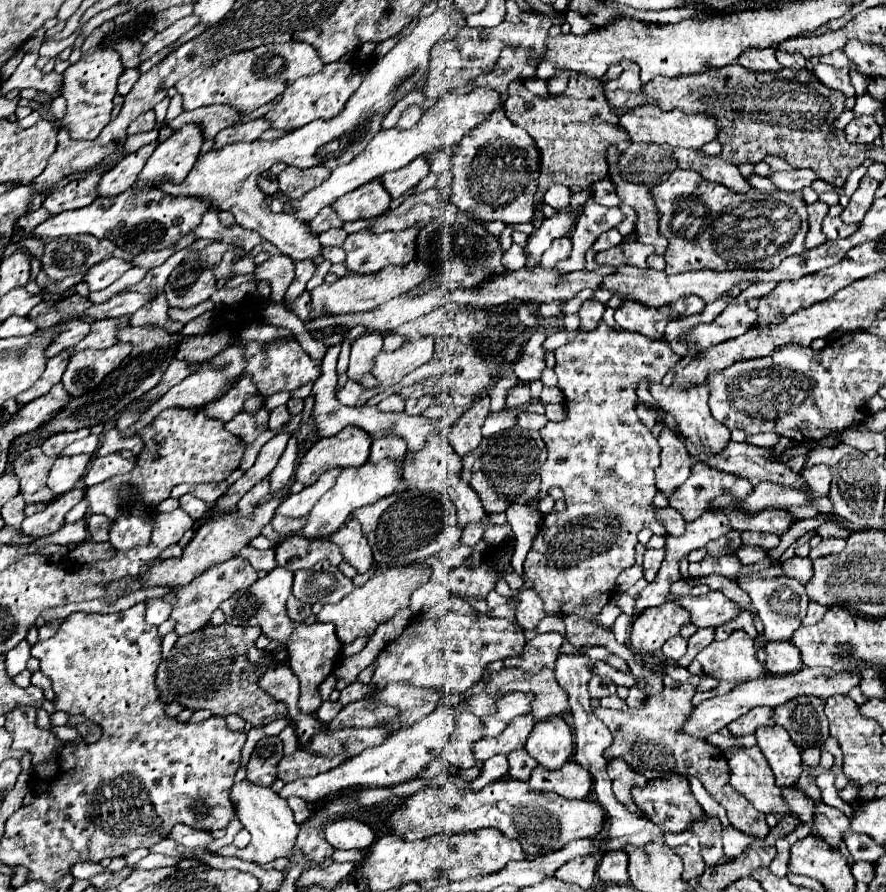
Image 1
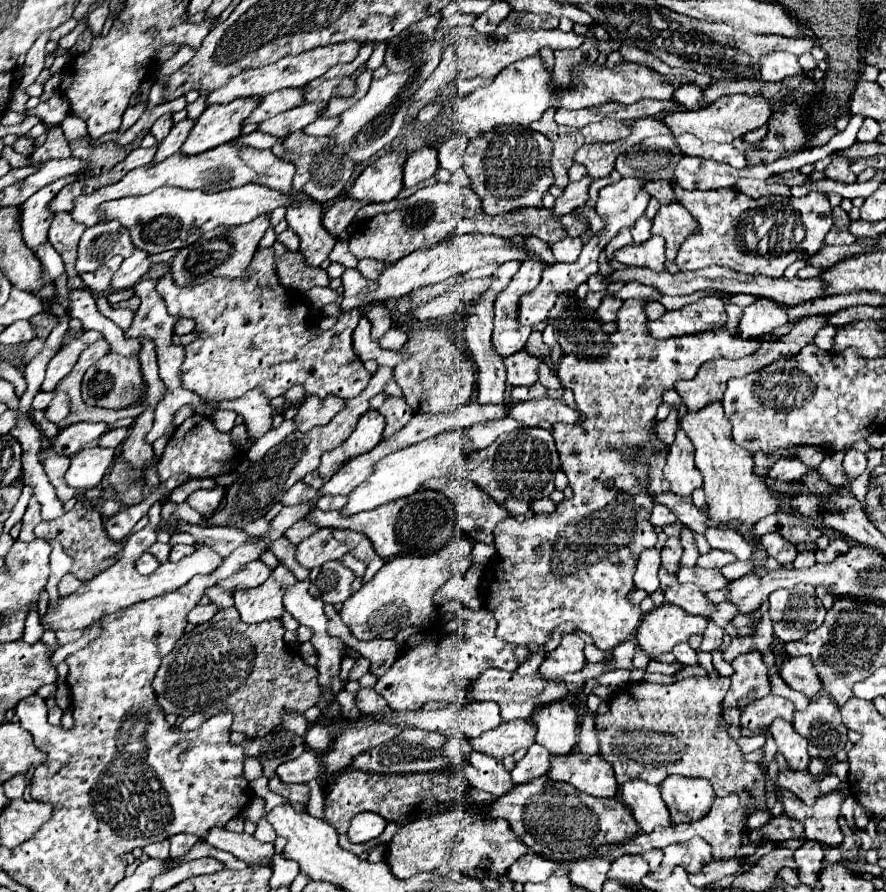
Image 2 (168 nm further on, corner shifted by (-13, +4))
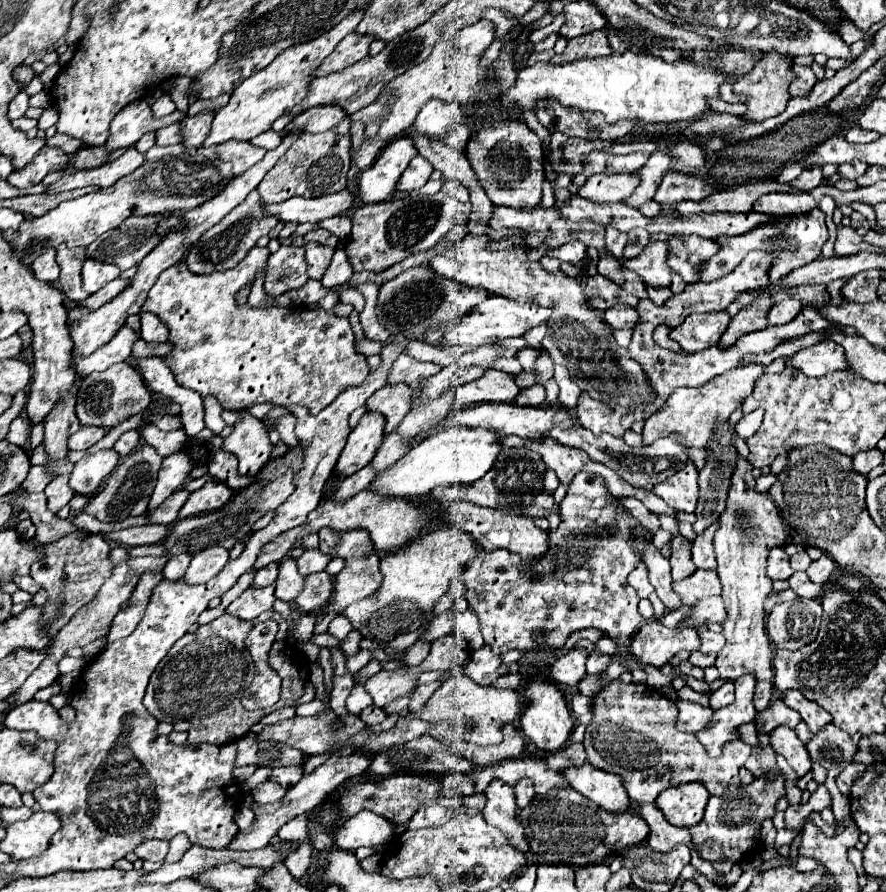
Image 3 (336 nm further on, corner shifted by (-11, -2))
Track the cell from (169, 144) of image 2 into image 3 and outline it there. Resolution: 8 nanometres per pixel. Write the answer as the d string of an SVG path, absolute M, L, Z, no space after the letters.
M204 111L196 117L186 117L182 121L182 135L184 135L184 145L186 147L200 147L212 127L212 119L214 119L214 111Z

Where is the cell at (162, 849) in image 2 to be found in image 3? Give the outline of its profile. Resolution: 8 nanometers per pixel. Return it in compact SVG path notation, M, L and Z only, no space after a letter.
M144 841L134 849L138 859L150 859L150 861L164 861L168 849L168 841Z

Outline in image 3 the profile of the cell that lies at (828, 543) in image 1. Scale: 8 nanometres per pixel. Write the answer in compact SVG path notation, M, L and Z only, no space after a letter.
M822 555L818 561L812 561L812 565L806 569L808 577L812 583L818 583L818 585L826 585L830 581L830 575L832 571L836 569L834 561L830 561L830 557Z

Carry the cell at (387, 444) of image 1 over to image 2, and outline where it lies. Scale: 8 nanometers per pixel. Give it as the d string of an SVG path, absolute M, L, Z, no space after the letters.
M388 397L386 403L380 407L380 413L386 419L384 439L392 437L396 431L406 427L406 423L414 417L414 411L408 407L408 403L402 397Z

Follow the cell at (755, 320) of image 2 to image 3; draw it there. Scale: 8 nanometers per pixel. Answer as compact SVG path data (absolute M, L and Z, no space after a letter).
M786 299L786 301L778 303L778 305L774 305L774 309L770 309L770 325L790 323L800 311L802 311L802 301Z

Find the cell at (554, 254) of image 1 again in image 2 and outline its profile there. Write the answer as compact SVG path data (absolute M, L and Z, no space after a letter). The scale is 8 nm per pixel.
M566 237L558 243L552 245L552 253L556 257L556 261L564 261L564 263L572 263L578 259L580 249L582 249L582 239L580 237Z

